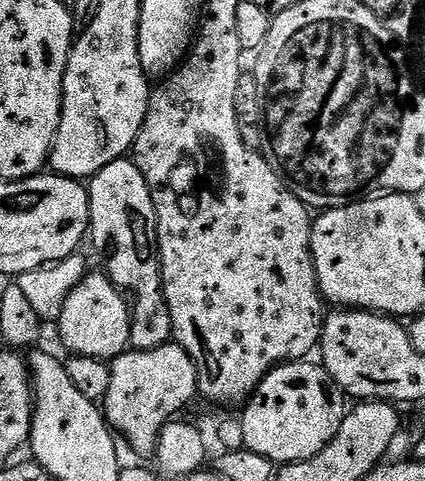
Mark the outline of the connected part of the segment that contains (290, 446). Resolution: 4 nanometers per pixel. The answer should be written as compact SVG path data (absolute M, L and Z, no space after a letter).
M302 359L286 363L270 369L269 374L261 381L252 397L244 406L240 419L243 425L244 448L263 455L268 461L274 463L292 463L311 459L335 439L339 427L343 423L347 412L346 394L333 382L324 364L312 365L312 360Z

